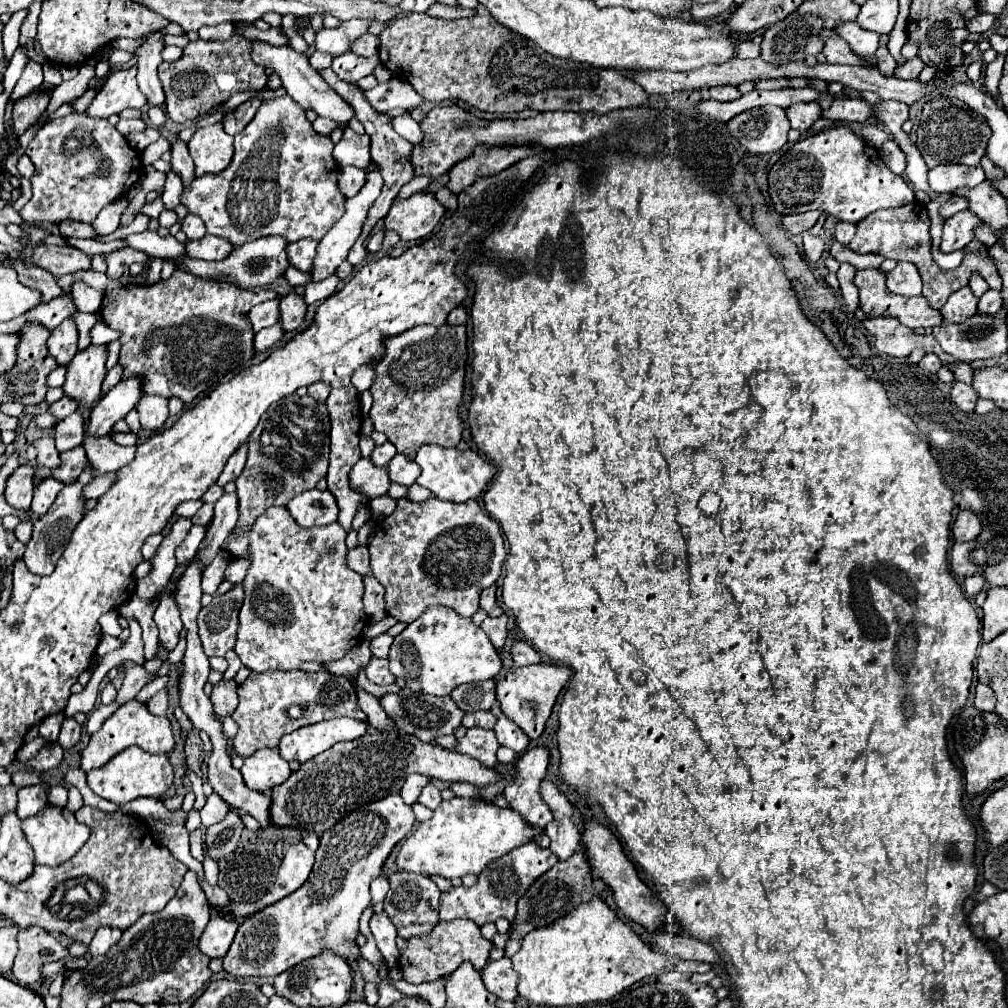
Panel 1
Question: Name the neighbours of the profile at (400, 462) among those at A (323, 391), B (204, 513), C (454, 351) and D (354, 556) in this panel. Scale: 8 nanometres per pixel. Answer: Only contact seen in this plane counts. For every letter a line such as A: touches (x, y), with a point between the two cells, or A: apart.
A: apart
B: apart
C: touches (405, 455)
D: apart

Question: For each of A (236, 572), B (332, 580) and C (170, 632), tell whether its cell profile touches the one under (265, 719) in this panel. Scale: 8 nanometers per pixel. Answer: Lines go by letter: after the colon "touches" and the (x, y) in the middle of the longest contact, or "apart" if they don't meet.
A: apart
B: touches (273, 670)
C: apart

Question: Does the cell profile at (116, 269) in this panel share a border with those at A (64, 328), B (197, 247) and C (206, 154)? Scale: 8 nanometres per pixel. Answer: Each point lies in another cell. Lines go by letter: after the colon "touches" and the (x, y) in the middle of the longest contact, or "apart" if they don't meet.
A: apart
B: apart
C: apart

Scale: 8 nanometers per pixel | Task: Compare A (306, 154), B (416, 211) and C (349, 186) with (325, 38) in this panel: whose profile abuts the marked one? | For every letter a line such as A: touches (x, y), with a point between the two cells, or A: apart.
A: apart
B: apart
C: apart

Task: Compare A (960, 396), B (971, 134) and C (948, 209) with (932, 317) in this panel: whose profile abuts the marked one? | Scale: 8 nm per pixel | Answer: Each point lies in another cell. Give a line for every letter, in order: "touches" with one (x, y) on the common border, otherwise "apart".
A: apart
B: apart
C: apart

